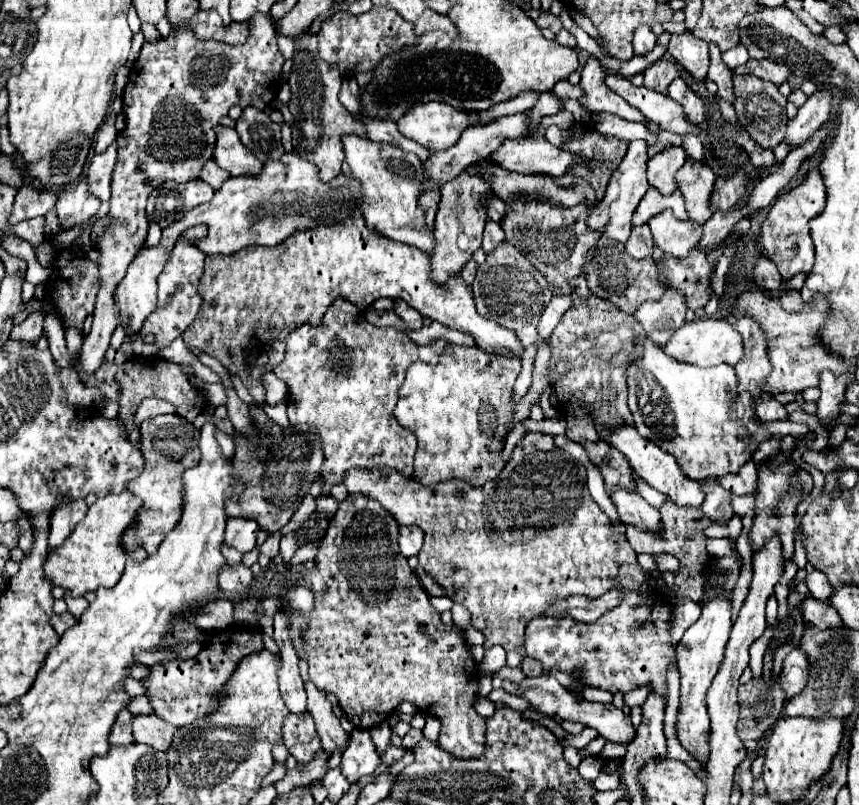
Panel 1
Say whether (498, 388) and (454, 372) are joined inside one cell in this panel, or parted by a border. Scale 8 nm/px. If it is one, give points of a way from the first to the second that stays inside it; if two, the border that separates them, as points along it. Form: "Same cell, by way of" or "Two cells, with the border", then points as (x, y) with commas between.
Same cell, by way of (475, 381)

